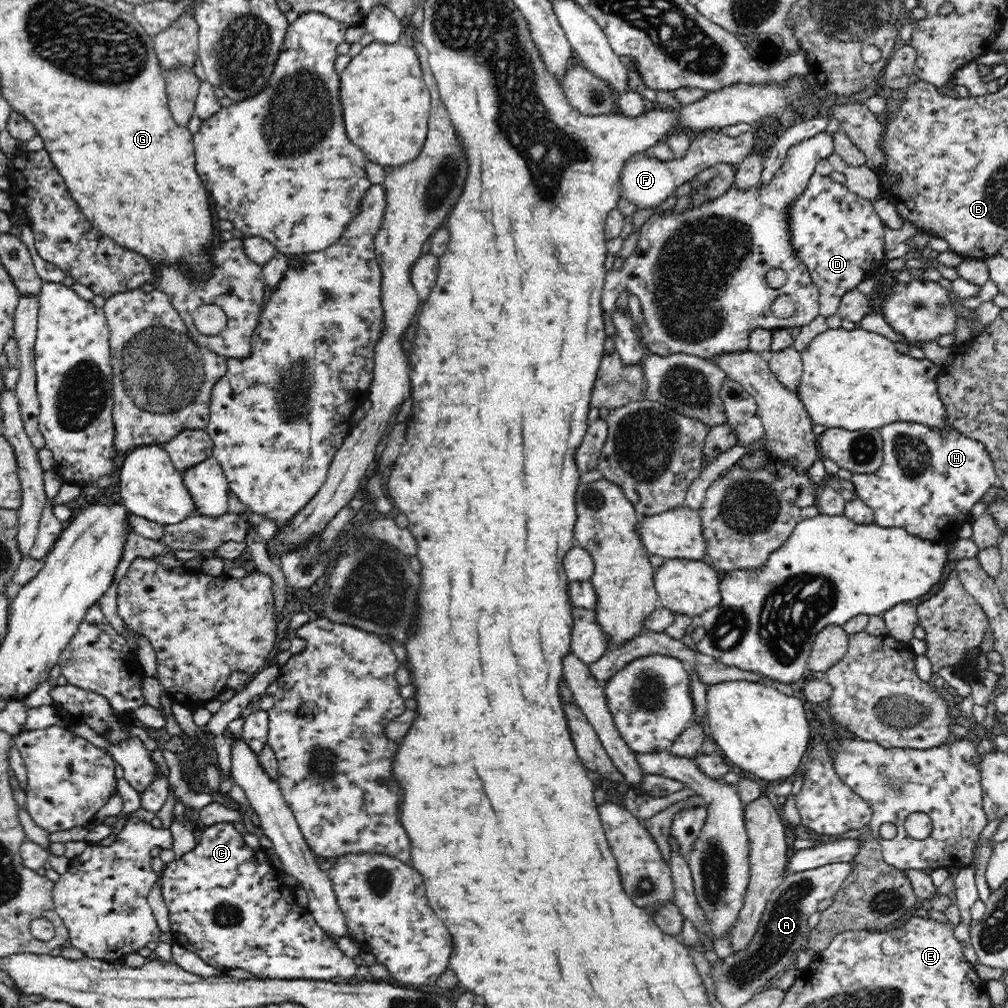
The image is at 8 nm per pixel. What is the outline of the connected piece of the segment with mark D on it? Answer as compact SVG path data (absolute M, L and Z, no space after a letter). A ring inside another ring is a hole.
M814 171L808 178L804 192L792 200L786 221L790 231L792 253L806 266L812 282L818 287L819 314L825 319L837 315L843 294L856 289L862 280L878 273L887 263L884 249L885 226L875 212L873 201L858 196L844 183L834 181L828 174L822 176Z

